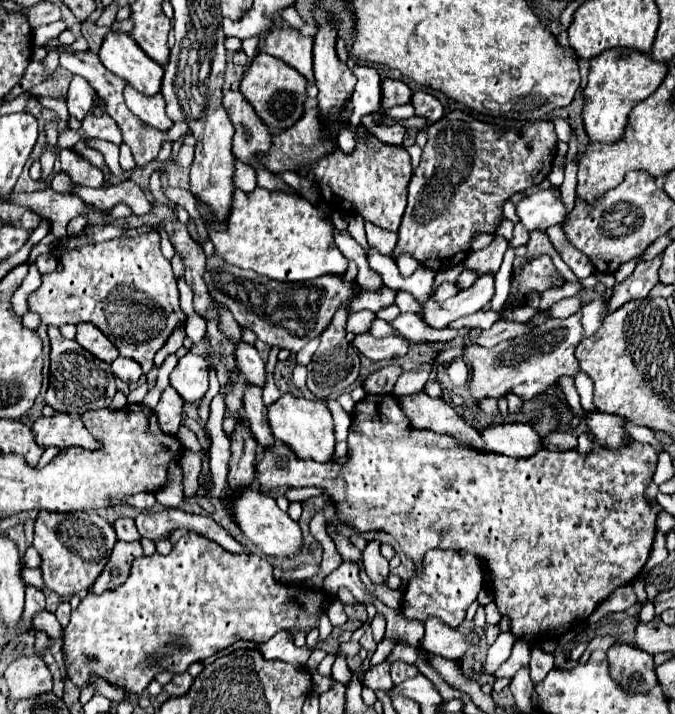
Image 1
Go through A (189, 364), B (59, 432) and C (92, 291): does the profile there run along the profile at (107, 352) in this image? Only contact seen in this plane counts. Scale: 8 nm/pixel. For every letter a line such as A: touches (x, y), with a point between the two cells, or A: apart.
A: apart
B: apart
C: touches (103, 333)

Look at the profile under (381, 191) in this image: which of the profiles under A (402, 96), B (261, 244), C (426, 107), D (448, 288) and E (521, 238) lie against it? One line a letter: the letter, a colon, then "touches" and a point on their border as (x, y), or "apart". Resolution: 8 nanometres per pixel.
A: apart
B: touches (328, 205)
C: apart
D: apart
E: apart

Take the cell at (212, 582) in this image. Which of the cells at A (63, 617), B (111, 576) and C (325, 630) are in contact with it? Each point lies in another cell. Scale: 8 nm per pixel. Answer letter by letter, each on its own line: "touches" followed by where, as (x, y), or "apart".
A: touches (69, 618)
B: touches (122, 583)
C: touches (319, 617)

